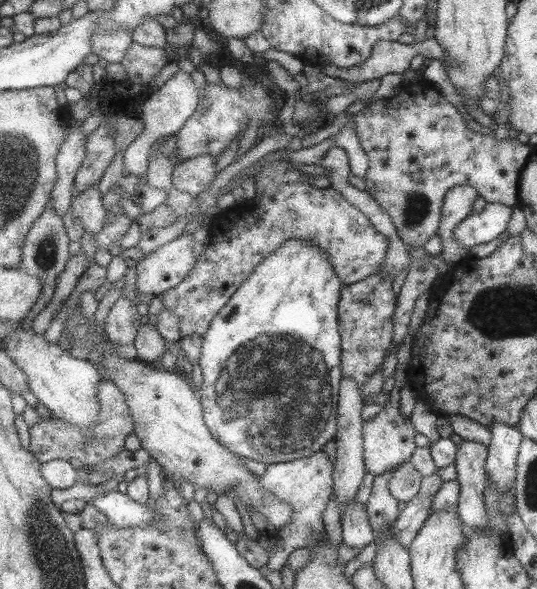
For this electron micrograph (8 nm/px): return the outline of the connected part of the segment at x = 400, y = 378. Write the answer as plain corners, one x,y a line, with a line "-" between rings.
408,330
396,353
397,363
393,373
394,384
389,393
388,402
374,418
363,421
364,469
374,476
392,471
392,468
408,461
411,458
412,450
414,450
414,434
417,433
415,427
408,418
399,414
399,391
407,384
406,374
407,366
411,360
412,342
413,336

